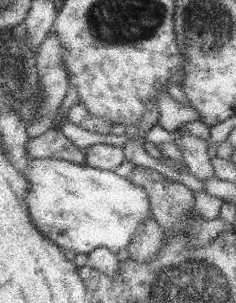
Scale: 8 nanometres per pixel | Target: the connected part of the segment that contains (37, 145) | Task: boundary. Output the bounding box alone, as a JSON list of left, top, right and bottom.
[27,128,88,165]

